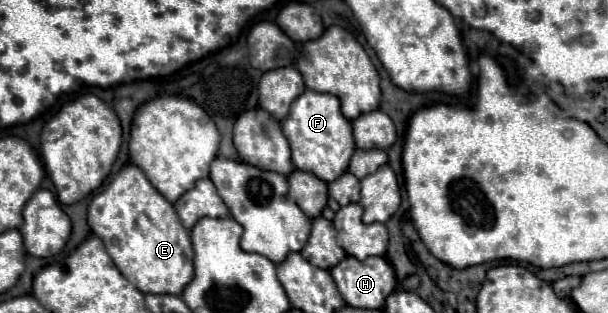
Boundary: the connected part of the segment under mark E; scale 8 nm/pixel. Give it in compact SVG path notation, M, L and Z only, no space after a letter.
M129 163L89 203L91 231L105 243L117 269L141 293L181 295L193 277L193 247L175 207L147 181L145 173Z

